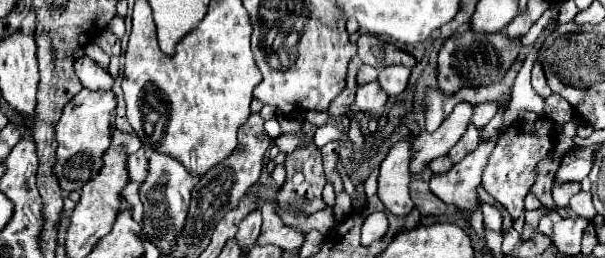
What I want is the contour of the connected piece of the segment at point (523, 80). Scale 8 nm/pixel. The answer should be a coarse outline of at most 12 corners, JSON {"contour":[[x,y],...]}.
{"contour":[[536,52],[526,58],[512,86],[504,126],[526,108],[544,114],[544,100],[530,86]]}

